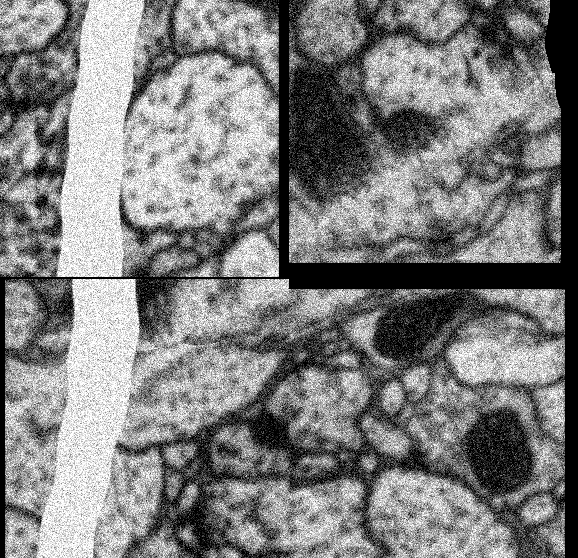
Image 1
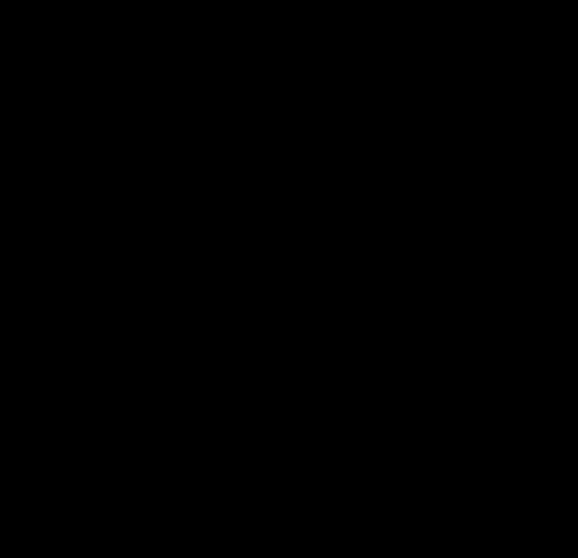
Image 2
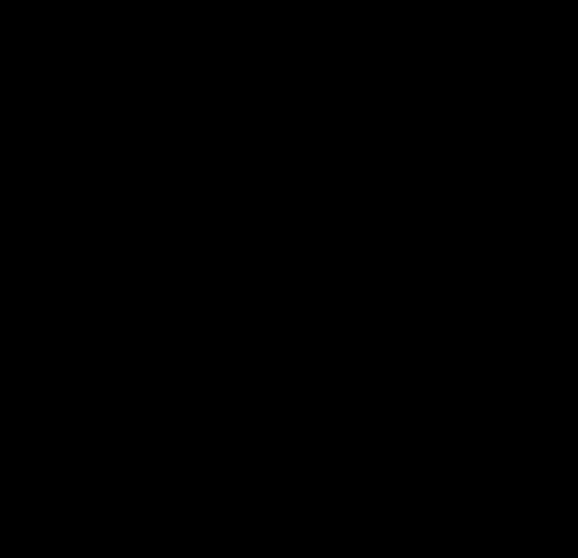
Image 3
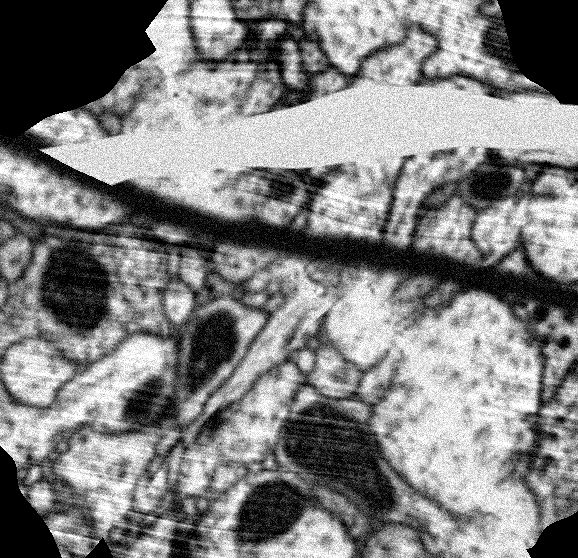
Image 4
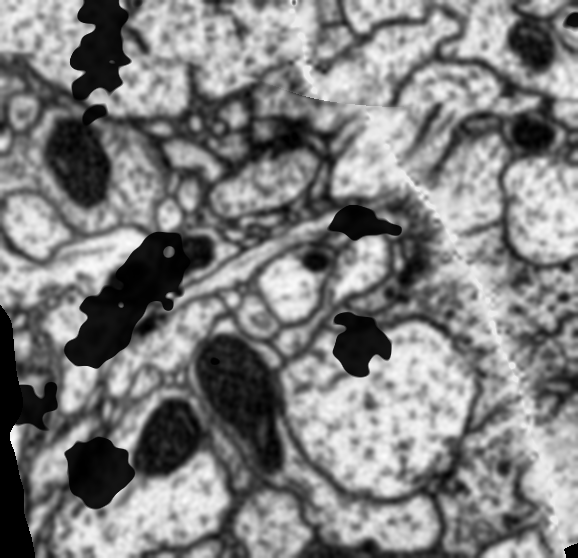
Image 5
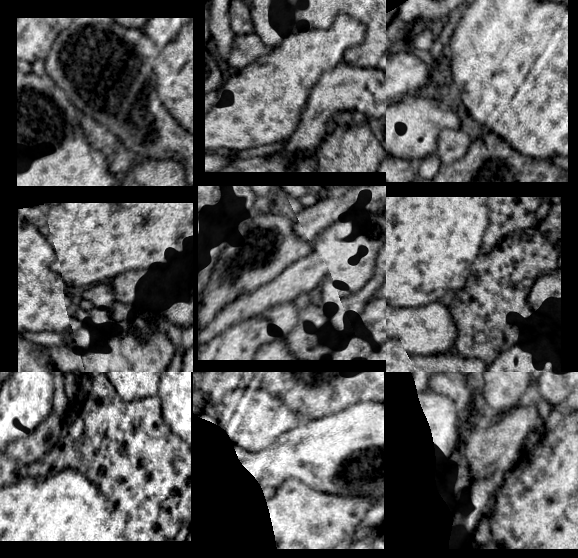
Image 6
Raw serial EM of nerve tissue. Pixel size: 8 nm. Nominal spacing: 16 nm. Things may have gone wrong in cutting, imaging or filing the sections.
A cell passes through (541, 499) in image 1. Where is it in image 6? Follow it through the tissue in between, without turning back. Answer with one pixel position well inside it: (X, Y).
(451, 144)

